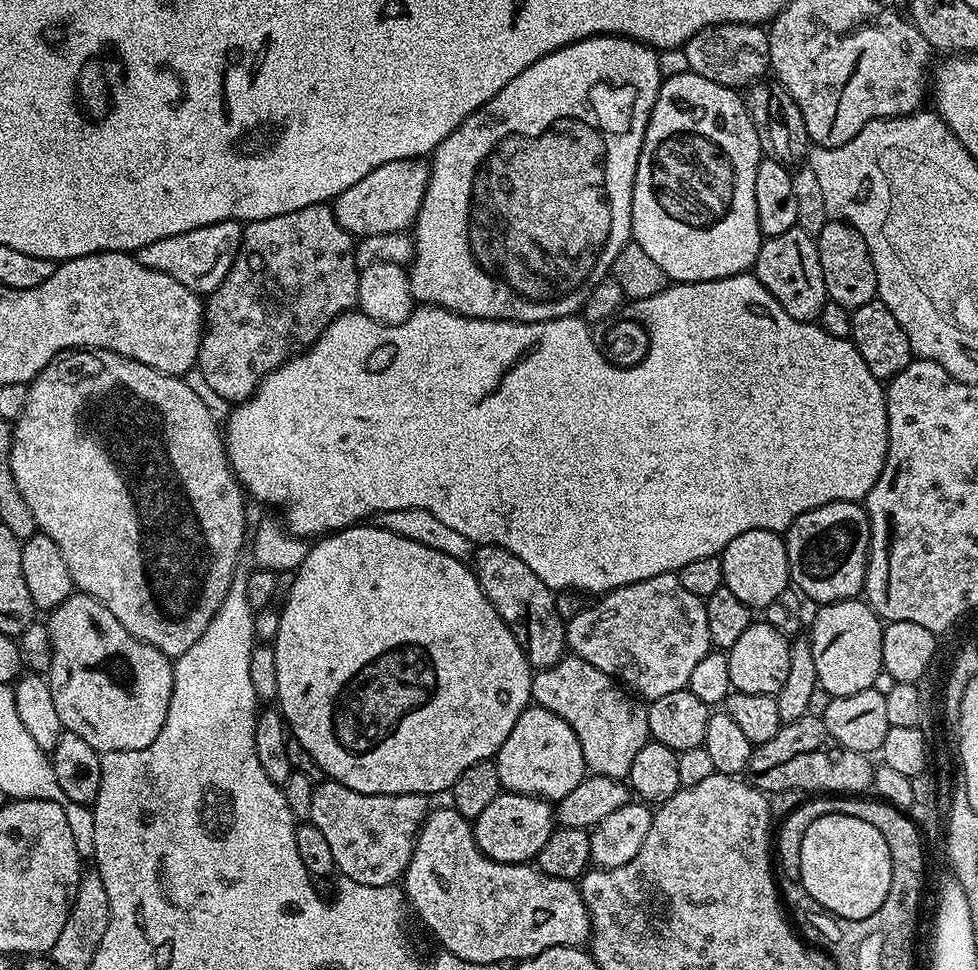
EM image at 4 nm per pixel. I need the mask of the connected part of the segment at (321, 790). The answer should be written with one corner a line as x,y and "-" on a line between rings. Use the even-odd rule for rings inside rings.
325,779
316,784
314,802
311,803
310,822
322,830
326,843
334,853
336,872
344,875
345,881
366,886
396,884
408,869
416,837
424,826
430,811
429,797
415,792
401,796
363,796
361,792
342,786
337,780

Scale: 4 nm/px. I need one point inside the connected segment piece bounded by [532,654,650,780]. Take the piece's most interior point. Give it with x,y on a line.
612,727

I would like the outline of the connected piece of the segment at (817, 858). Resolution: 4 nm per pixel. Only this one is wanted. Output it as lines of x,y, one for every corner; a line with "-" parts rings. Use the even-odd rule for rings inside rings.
826,814
818,822
810,822
810,830
802,840
800,874
798,880
815,901
826,910
848,919
862,919
873,915
886,902
892,885
892,858
886,838
870,822
862,822
857,816

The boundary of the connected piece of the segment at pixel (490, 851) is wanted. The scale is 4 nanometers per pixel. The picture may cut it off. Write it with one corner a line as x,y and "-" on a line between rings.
501,791
498,798
494,798
494,802
490,802
490,806
486,806
486,810
482,810
482,814
478,814
472,824
472,833
478,842
478,846
482,850
482,854
486,854
491,860
497,860
503,864
526,864
535,861
538,850
542,850
542,846
546,846
548,839
552,837
554,831
554,808
547,800
541,800
539,796
523,796
521,792

